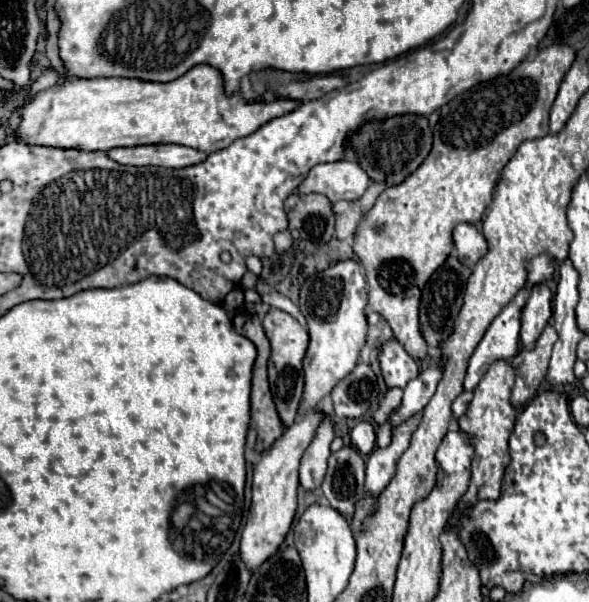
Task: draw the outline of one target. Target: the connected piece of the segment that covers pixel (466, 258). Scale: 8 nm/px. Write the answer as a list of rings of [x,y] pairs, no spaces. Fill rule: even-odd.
[[[461,223],[455,227],[453,243],[457,259],[461,259],[461,263],[469,263],[469,267],[473,267],[487,253],[487,241],[483,233],[469,223]]]

